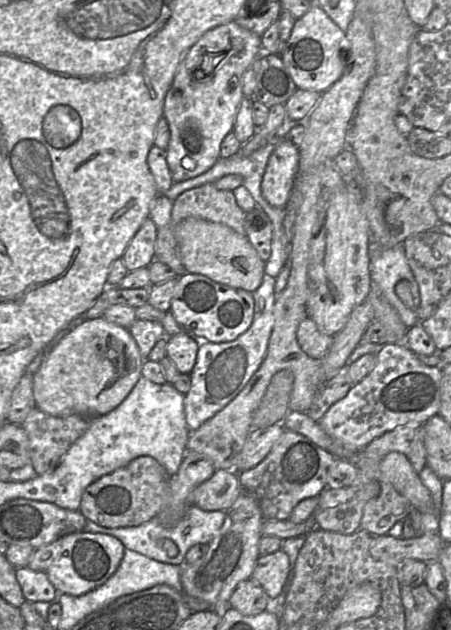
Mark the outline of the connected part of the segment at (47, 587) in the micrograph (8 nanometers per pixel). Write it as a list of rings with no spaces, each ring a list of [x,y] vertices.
[[[19,567],[16,568],[16,578],[27,601],[52,603],[58,597],[58,591],[43,572]]]

